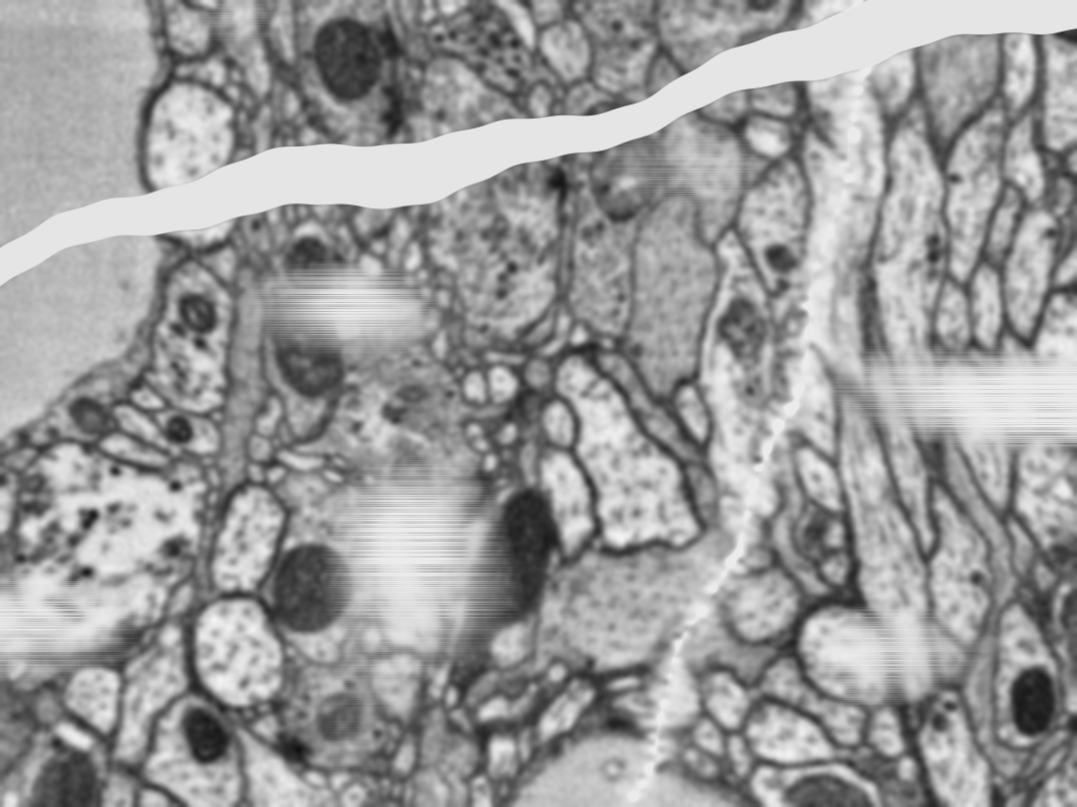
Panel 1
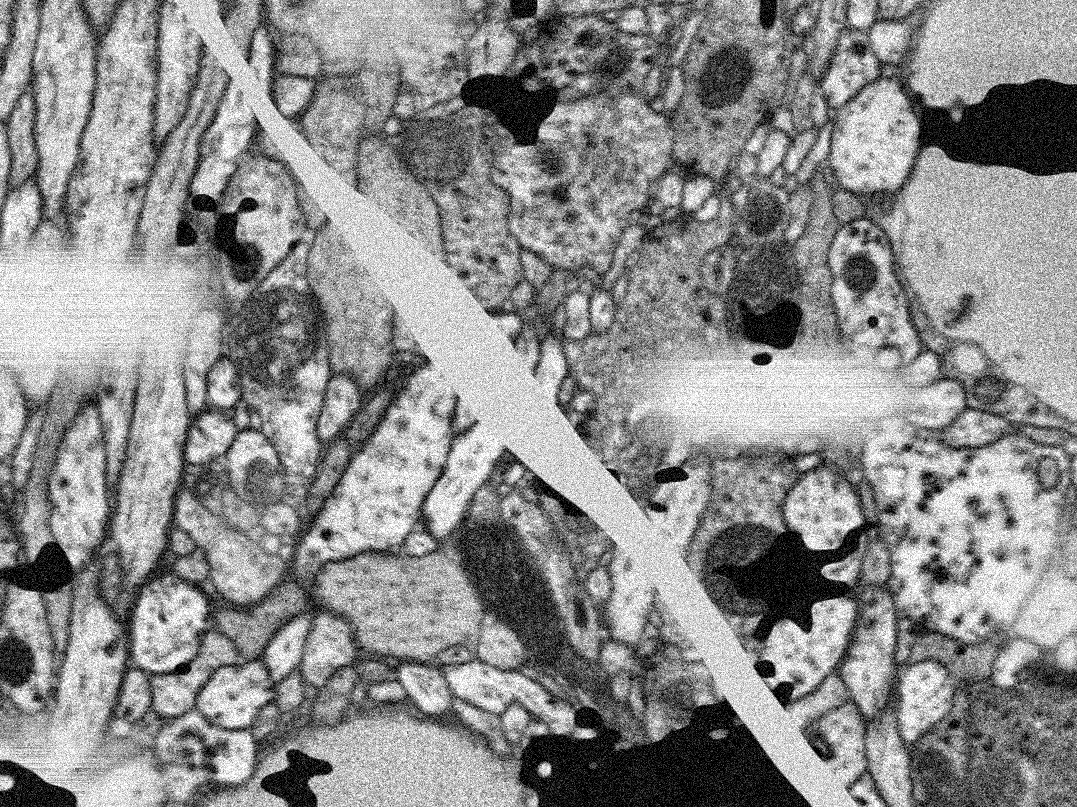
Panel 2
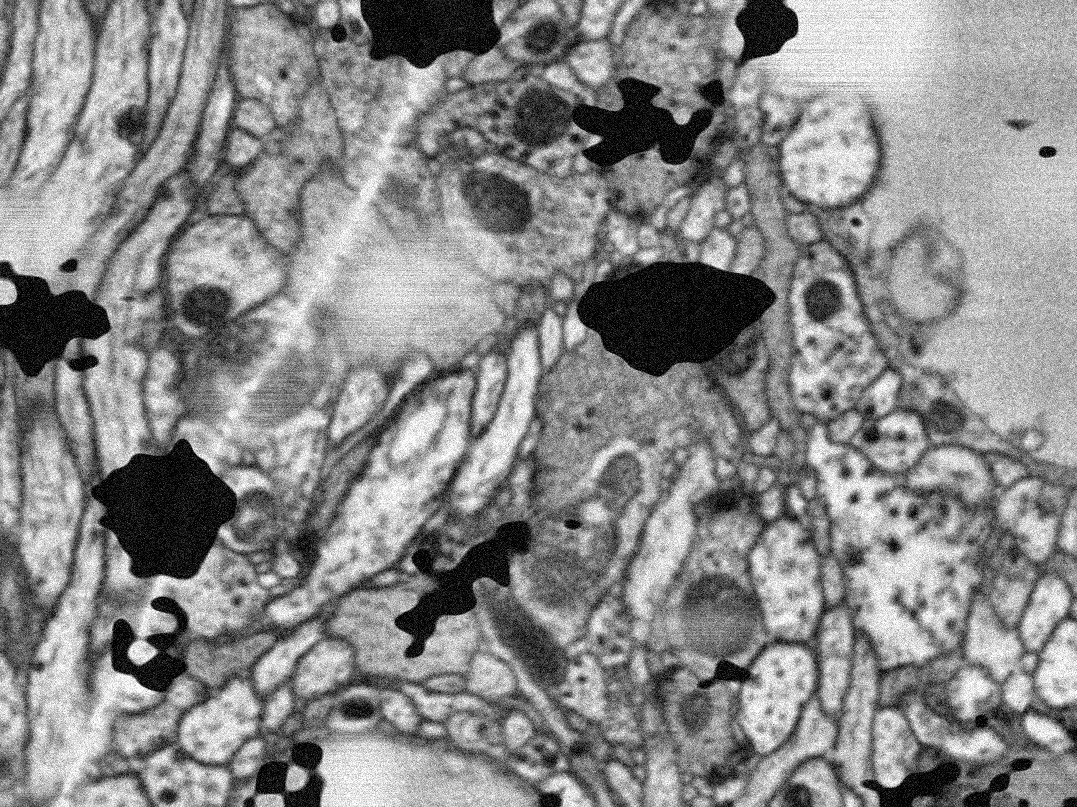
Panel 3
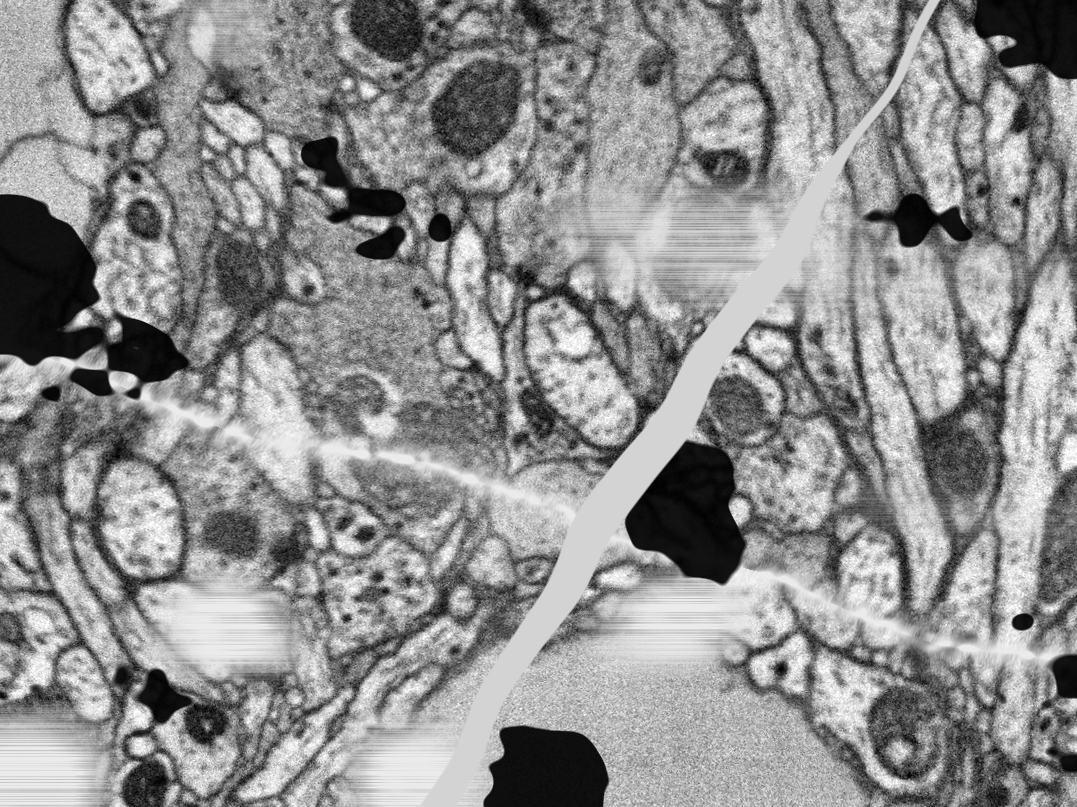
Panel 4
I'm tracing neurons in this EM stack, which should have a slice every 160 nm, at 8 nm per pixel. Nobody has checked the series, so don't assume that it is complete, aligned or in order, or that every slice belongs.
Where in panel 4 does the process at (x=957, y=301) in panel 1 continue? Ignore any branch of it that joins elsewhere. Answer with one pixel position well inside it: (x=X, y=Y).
(x=970, y=128)

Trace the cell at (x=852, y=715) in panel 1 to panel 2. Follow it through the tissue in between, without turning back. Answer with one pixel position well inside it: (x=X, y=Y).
(x=174, y=694)

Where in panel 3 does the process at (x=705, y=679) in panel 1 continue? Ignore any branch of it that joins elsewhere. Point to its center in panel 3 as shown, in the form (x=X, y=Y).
(x=278, y=664)

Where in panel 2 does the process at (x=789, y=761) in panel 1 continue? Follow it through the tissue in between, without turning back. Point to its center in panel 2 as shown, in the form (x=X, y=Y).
(x=234, y=694)

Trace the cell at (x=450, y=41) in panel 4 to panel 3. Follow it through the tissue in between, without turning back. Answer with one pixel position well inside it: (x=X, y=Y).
(x=468, y=143)

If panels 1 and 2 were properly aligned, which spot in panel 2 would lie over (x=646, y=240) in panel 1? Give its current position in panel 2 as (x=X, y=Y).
(x=425, y=214)

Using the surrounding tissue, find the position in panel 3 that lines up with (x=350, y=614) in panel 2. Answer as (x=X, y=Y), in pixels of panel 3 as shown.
(x=333, y=651)

